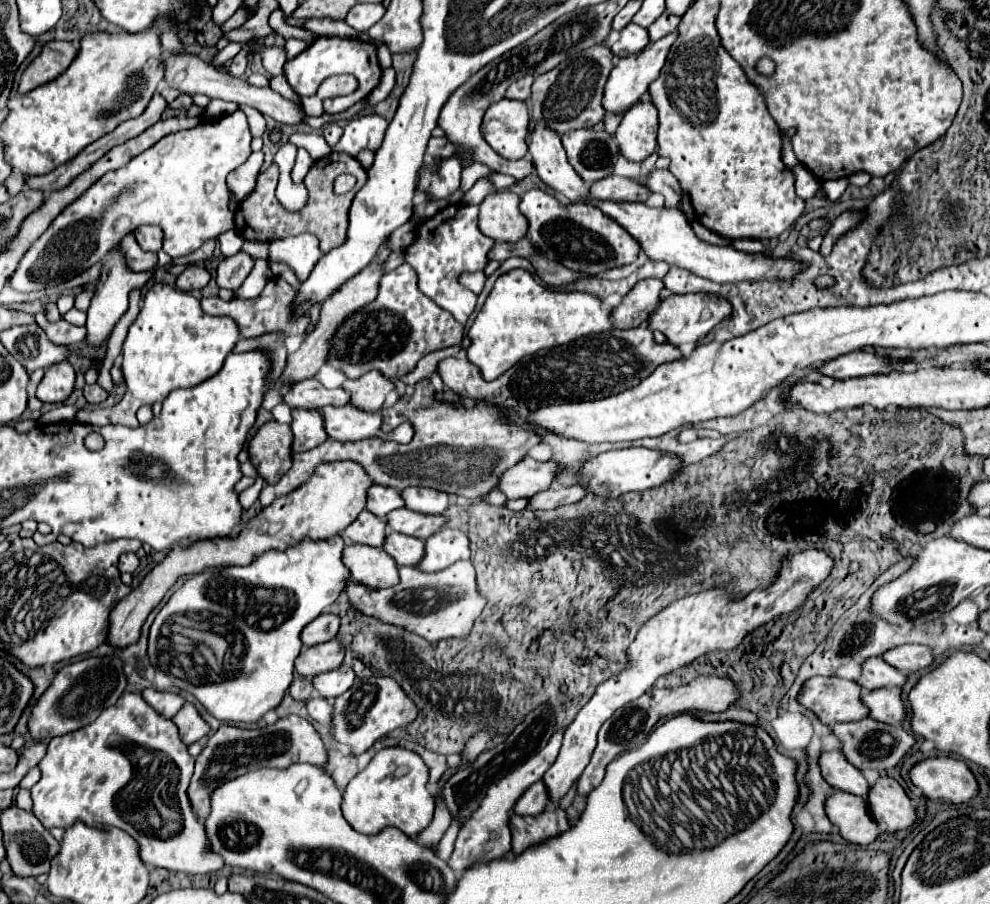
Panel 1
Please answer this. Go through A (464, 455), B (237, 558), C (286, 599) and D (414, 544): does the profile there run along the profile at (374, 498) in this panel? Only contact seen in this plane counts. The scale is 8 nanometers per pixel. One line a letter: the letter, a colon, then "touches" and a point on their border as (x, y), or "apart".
A: touches (388, 486)
B: touches (366, 496)
C: apart
D: apart

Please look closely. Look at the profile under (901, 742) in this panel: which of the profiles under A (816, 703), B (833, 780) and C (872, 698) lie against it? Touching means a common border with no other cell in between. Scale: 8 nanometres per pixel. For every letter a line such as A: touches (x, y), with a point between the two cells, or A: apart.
A: touches (850, 720)
B: touches (853, 764)
C: touches (883, 722)

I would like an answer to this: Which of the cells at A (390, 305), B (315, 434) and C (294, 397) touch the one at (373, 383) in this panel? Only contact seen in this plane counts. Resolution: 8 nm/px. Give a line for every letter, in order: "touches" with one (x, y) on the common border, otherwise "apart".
A: touches (370, 370)
B: apart
C: touches (348, 391)

